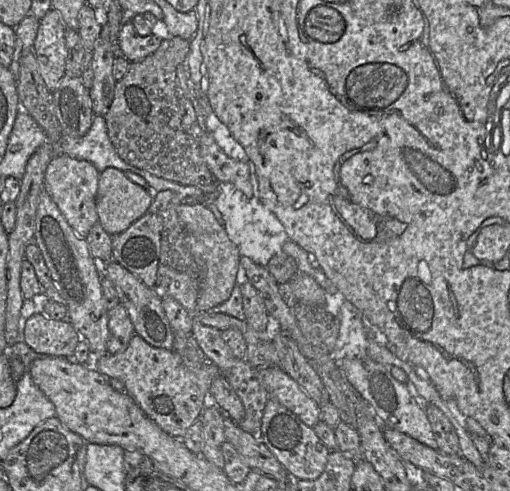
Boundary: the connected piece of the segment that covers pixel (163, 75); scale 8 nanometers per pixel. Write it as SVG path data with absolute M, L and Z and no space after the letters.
M168 35L155 52L130 62L124 77L115 84L114 97L104 119L113 146L126 163L157 177L196 187L206 195L214 195L220 182L203 159L199 140L184 131L179 117L181 93L176 69L185 63L189 51L188 40Z

